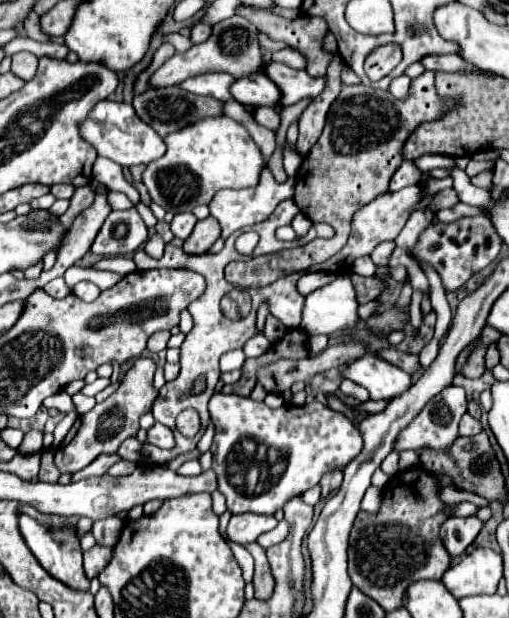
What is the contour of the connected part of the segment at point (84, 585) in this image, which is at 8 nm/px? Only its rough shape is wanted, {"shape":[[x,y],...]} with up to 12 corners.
{"shape":[[20,514],[20,532],[56,580],[88,592],[80,540]]}

